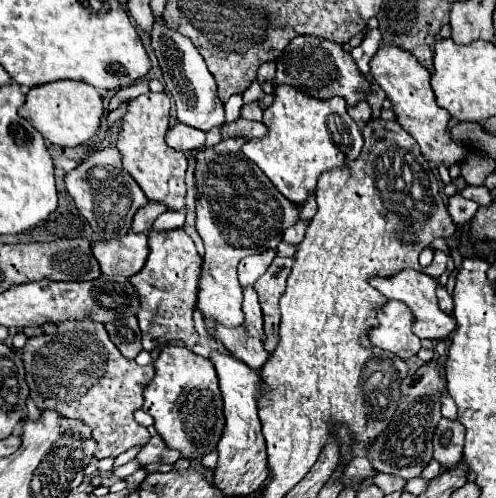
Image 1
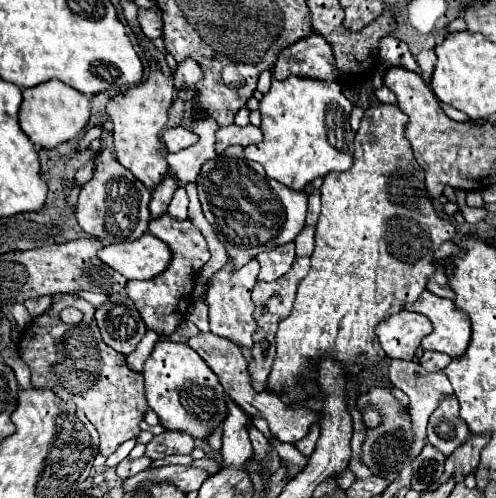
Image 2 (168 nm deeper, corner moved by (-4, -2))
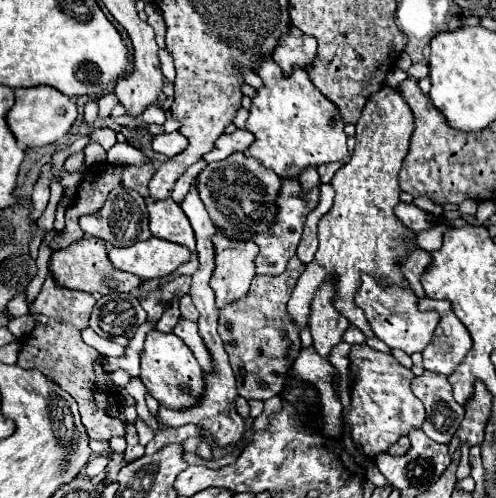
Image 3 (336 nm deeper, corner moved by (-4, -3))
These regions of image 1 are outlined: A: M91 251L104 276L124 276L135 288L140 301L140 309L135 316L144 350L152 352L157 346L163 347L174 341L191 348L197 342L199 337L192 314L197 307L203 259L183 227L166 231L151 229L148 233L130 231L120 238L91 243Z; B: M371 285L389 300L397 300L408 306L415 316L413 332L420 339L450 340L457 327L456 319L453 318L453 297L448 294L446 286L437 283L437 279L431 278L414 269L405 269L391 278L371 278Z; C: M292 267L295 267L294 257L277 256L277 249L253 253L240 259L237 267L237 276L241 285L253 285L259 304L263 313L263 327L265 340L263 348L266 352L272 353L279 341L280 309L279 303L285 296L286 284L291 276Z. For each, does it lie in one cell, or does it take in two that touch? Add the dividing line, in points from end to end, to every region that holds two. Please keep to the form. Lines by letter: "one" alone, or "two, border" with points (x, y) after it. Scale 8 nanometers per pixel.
A: two, border (147, 233), (148, 255), (141, 268), (129, 279)
B: two, border (438, 284), (436, 286), (438, 306), (446, 313), (452, 315)
C: two, border (276, 255), (263, 274), (252, 284)

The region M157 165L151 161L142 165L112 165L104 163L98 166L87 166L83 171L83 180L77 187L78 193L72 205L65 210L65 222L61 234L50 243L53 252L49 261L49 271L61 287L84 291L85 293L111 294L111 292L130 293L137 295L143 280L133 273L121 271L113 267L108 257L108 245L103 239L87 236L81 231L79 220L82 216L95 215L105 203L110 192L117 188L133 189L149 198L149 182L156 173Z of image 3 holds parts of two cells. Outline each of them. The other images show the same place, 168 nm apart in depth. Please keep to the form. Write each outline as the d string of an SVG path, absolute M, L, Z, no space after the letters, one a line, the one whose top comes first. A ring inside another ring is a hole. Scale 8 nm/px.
M151 161L142 163L142 165L112 165L112 163L104 163L98 166L87 166L83 171L83 180L80 186L77 187L78 193L72 205L69 205L65 210L65 222L61 234L54 238L54 241L50 243L50 251L60 251L80 241L85 237L84 231L81 231L79 220L82 216L95 215L97 211L100 211L105 203L105 199L110 192L117 188L133 189L145 197L149 198L149 182L153 175L156 173L157 165Z
M86 235L69 247L53 252L49 261L49 271L56 283L64 288L91 294L100 293L100 295L111 294L111 292L137 295L143 282L141 277L113 267L107 252L108 245L103 239Z

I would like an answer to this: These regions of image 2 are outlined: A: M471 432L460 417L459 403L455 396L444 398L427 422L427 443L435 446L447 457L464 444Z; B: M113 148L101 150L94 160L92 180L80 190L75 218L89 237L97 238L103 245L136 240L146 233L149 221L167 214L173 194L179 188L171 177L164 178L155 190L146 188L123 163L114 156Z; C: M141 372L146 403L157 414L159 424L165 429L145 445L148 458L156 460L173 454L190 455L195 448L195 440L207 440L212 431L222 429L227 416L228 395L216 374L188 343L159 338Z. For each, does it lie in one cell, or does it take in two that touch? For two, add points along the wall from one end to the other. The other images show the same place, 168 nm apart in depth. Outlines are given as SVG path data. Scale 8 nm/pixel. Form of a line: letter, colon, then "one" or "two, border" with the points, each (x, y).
A: one
B: two, border (151, 190), (148, 202), (148, 211), (151, 218)
C: two, border (165, 430), (188, 433), (195, 439)

